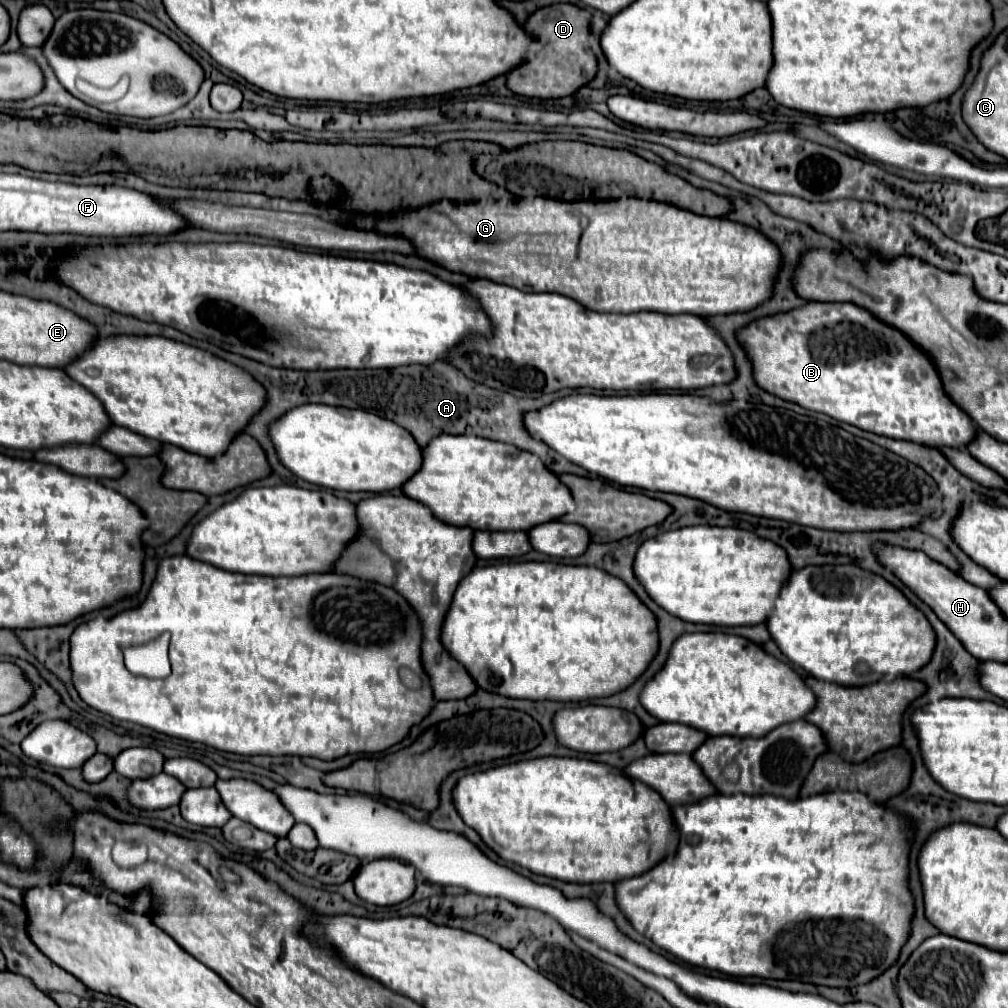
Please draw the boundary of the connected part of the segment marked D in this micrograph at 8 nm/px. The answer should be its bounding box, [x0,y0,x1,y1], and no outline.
[507,4,597,98]

